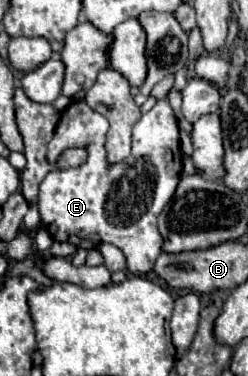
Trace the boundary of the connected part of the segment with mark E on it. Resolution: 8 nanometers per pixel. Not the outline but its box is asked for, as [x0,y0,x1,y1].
[38,96,182,274]

